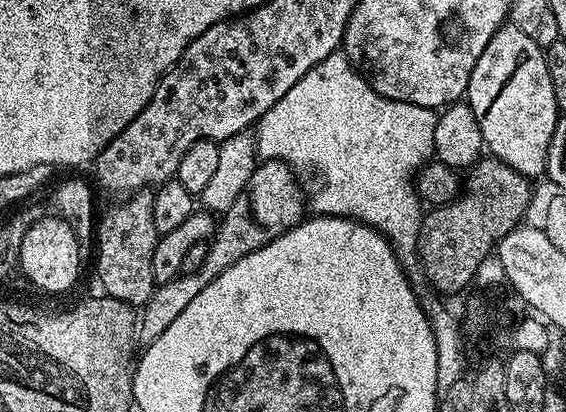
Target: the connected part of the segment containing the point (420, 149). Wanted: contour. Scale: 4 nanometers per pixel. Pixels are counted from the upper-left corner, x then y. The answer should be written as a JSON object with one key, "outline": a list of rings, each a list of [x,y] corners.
{"outline":[[[343,52],[319,60],[295,85],[267,108],[255,126],[257,157],[285,162],[307,183],[307,206],[314,215],[326,218],[352,218],[384,234],[397,261],[406,271],[419,265],[417,245],[425,208],[417,195],[417,172],[434,155],[434,130],[438,113],[410,102],[396,102],[375,92],[366,75]]]}

